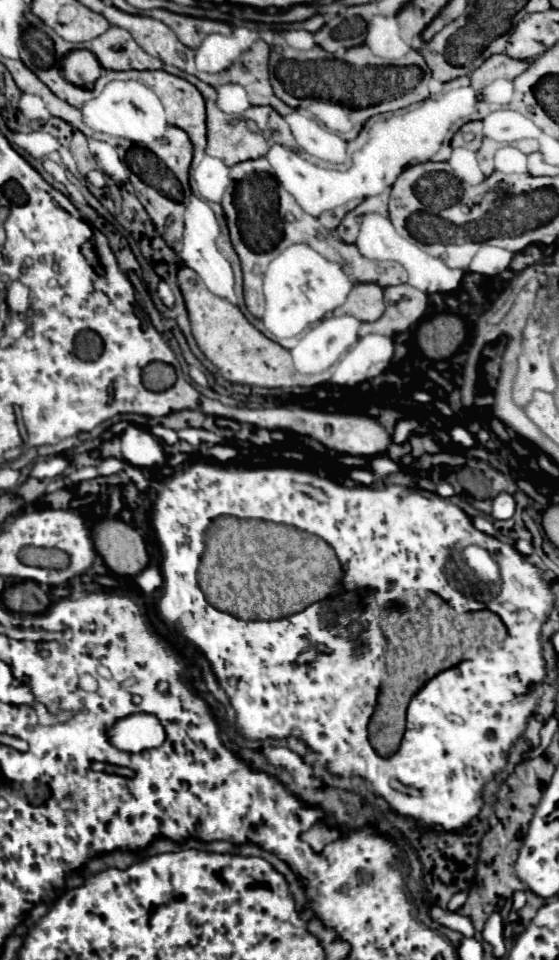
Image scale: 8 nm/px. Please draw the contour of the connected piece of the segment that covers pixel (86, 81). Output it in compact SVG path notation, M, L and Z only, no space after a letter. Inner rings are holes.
M78 49L64 57L62 71L70 83L74 83L78 87L86 87L100 77L102 65L98 63L94 53L86 51L86 49Z

